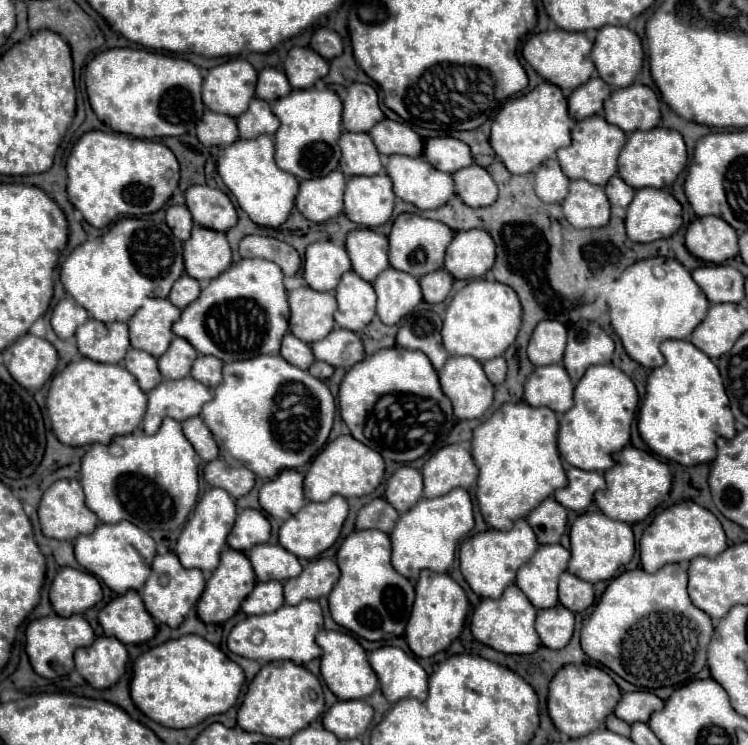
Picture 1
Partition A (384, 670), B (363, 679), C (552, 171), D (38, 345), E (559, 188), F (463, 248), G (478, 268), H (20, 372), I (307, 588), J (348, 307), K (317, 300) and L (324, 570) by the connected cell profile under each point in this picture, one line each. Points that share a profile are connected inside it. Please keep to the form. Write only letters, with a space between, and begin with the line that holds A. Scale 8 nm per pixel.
A
B
C E
D H
F G
I L
J
K

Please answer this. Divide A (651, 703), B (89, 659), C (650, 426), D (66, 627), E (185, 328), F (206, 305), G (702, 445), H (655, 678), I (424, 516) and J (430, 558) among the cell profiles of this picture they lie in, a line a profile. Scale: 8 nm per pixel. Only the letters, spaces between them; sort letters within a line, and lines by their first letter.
A
B
C G
D
E F
H
I J

